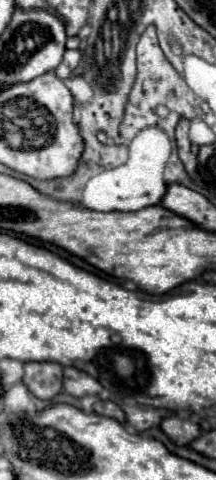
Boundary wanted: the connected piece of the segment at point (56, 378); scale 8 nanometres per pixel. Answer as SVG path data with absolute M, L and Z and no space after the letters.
M25 362L25 386L41 400L51 400L61 392L63 368L57 362Z

